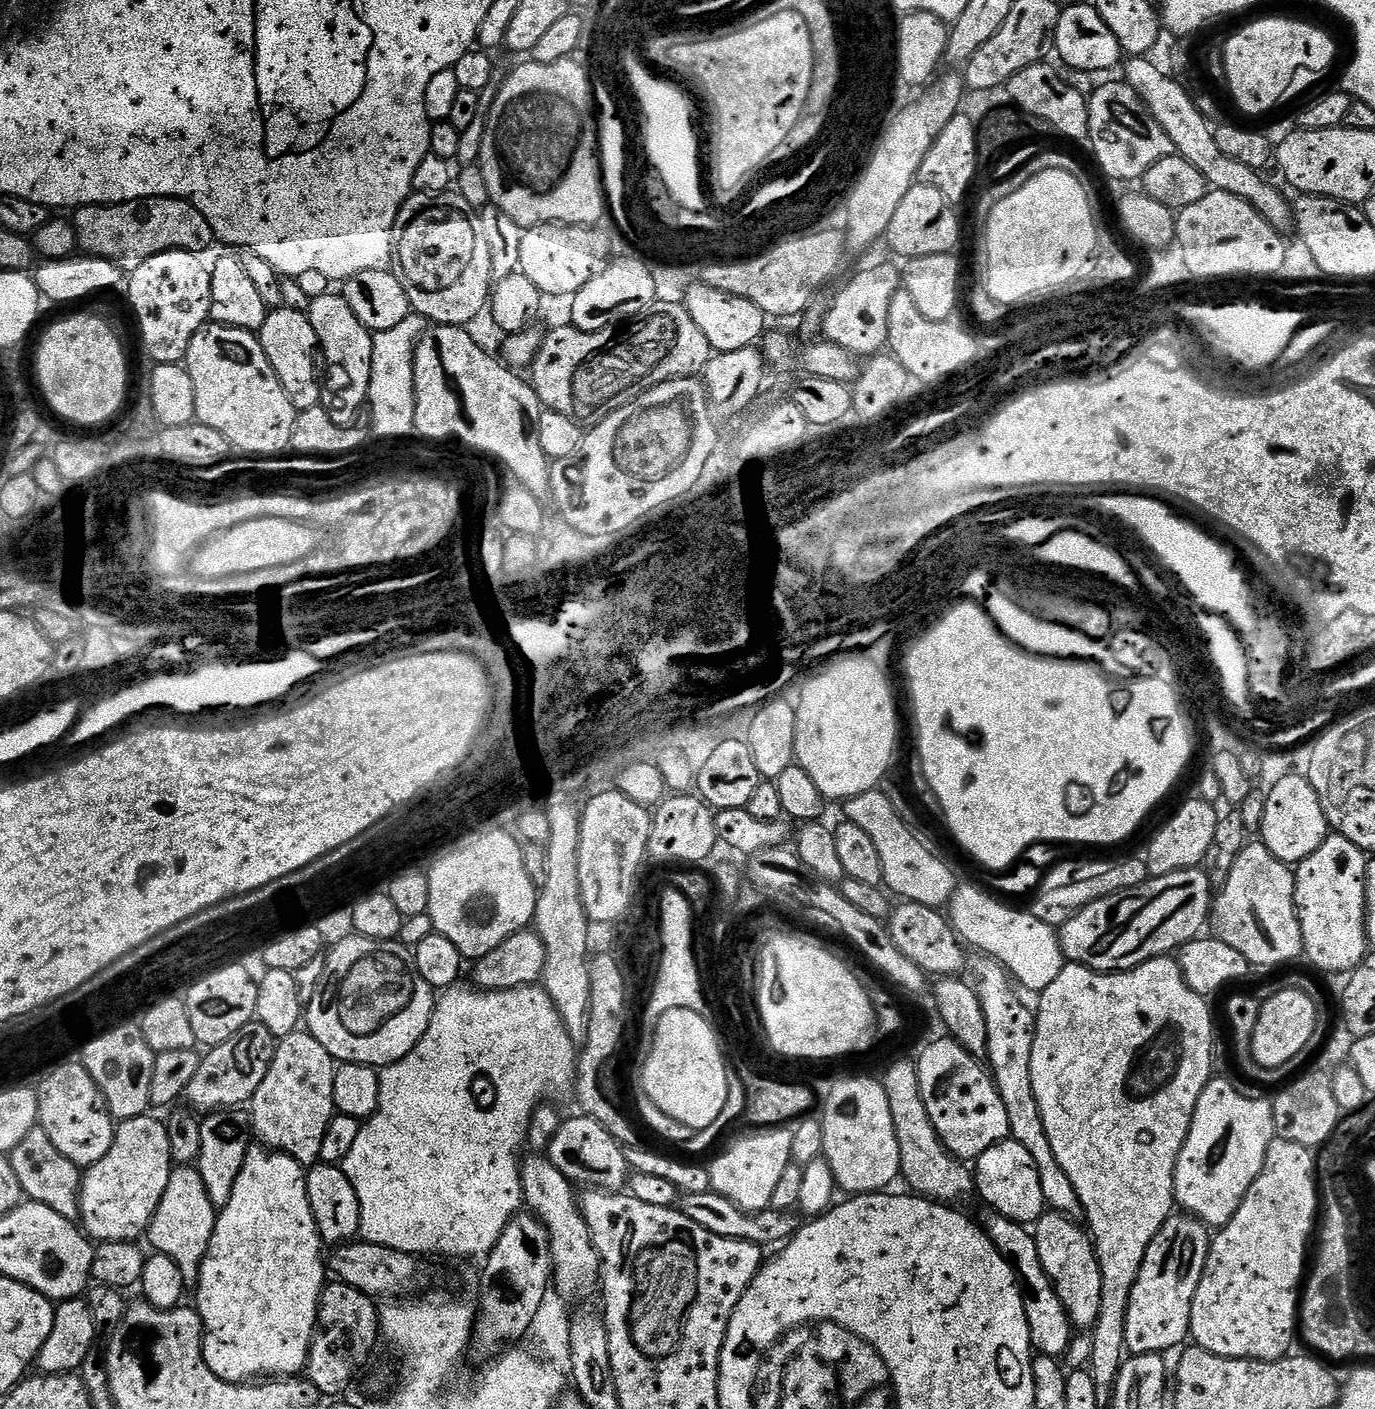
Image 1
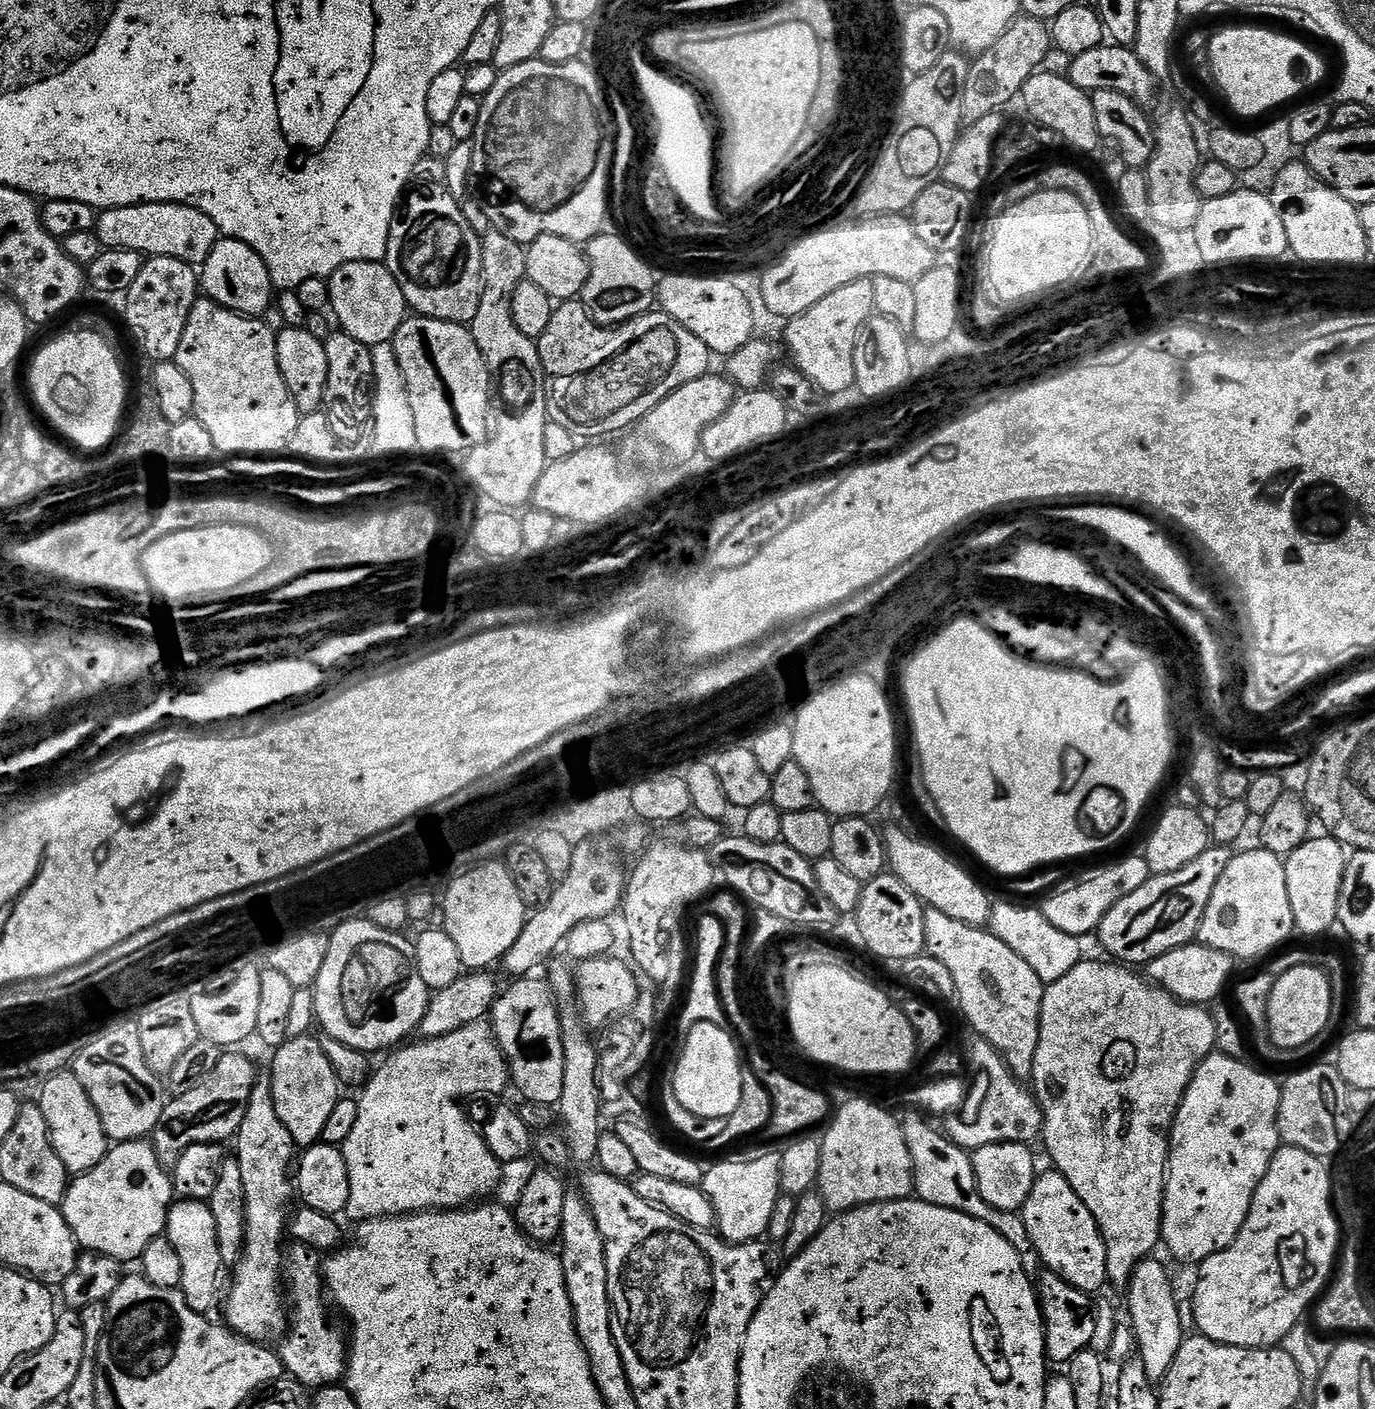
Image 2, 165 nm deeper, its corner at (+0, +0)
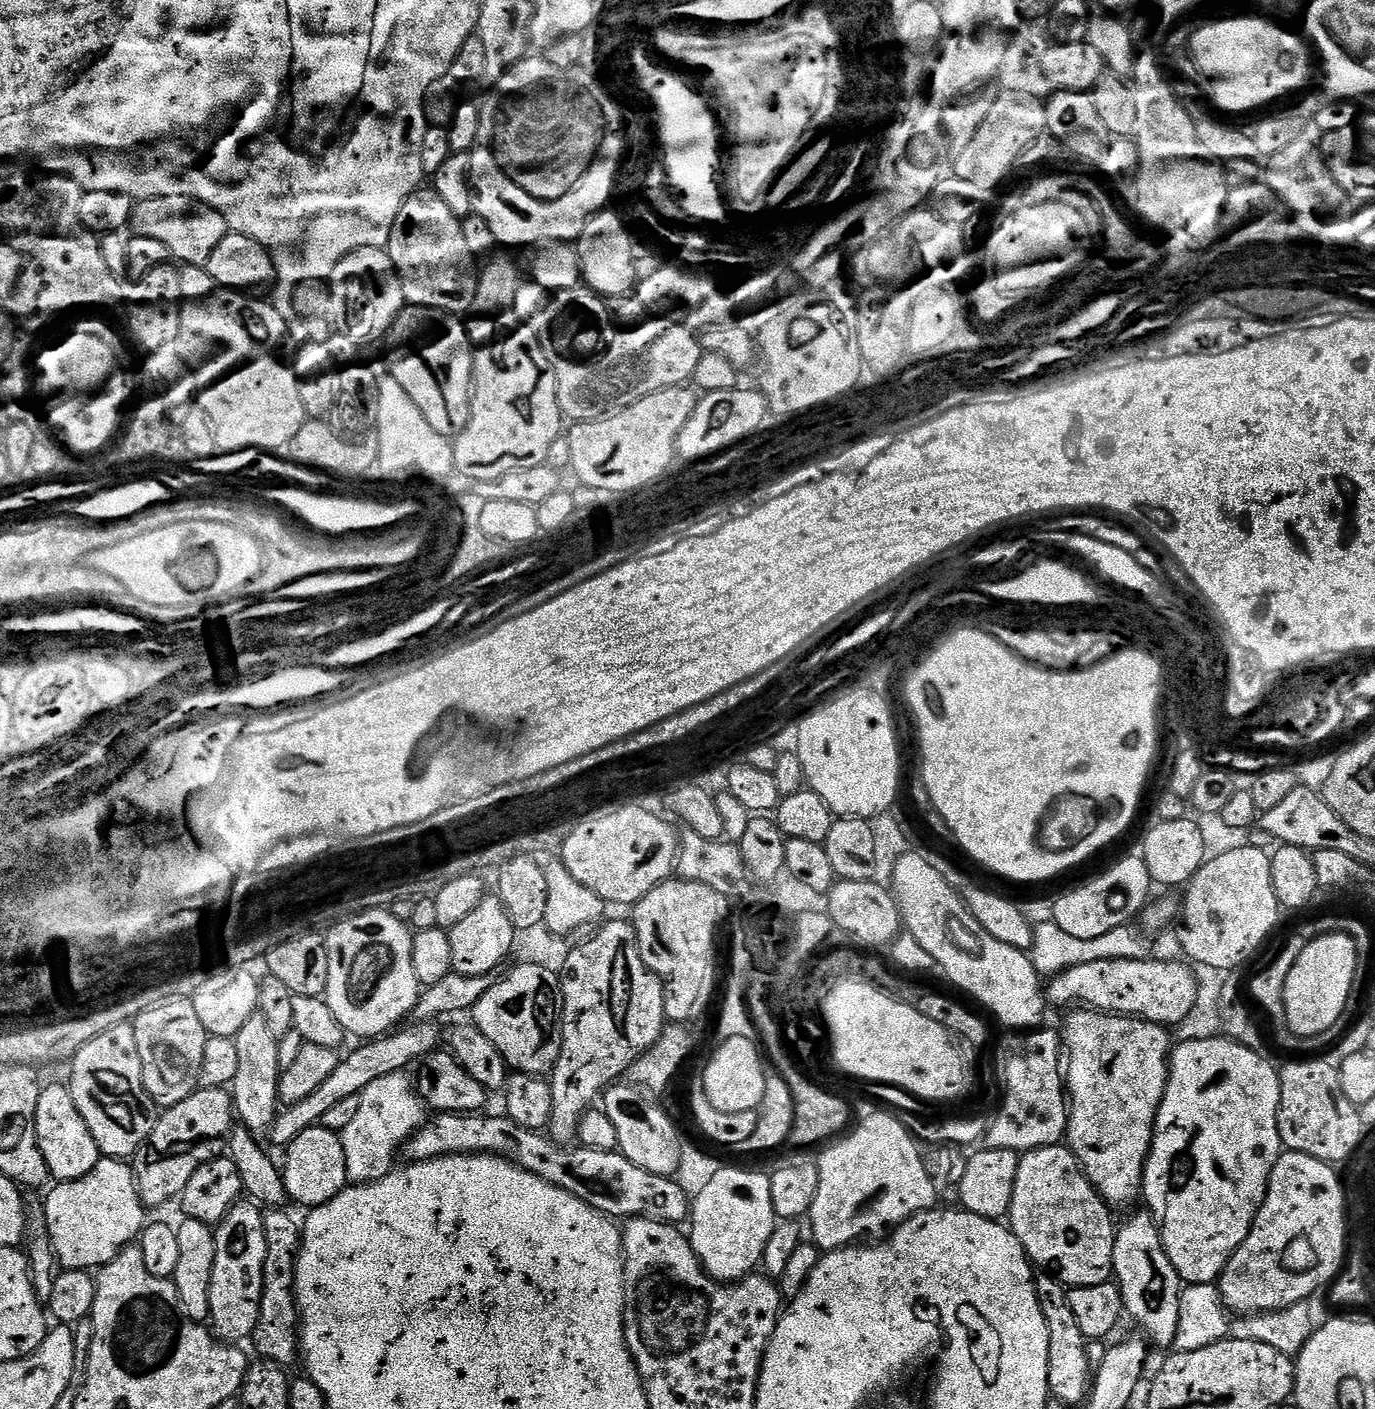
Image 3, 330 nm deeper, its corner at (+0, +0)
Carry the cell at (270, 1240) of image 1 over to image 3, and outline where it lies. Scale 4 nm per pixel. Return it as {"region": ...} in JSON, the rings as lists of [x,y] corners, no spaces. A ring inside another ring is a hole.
{"region":[[[254,1015],[234,1038],[238,1046],[238,1070],[230,1085],[232,1107],[239,1123],[254,1134],[267,1133],[278,1115],[280,1104],[280,1041],[274,1038],[266,1018]]]}

